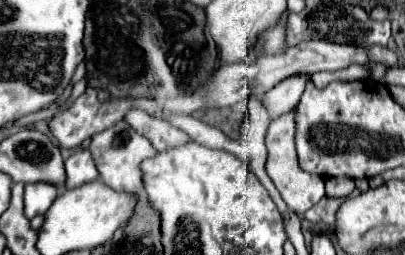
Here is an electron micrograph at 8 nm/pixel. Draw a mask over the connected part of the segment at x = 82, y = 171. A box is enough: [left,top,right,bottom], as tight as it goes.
[66,150,98,188]

